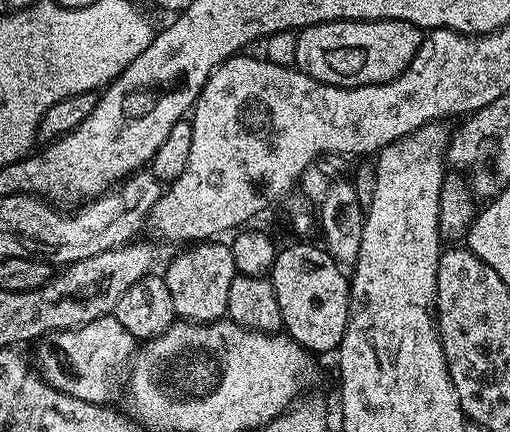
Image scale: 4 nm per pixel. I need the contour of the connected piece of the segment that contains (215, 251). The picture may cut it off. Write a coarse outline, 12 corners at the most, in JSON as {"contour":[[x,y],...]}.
{"contour":[[193,244],[162,276],[177,318],[218,321],[236,278],[231,248]]}

